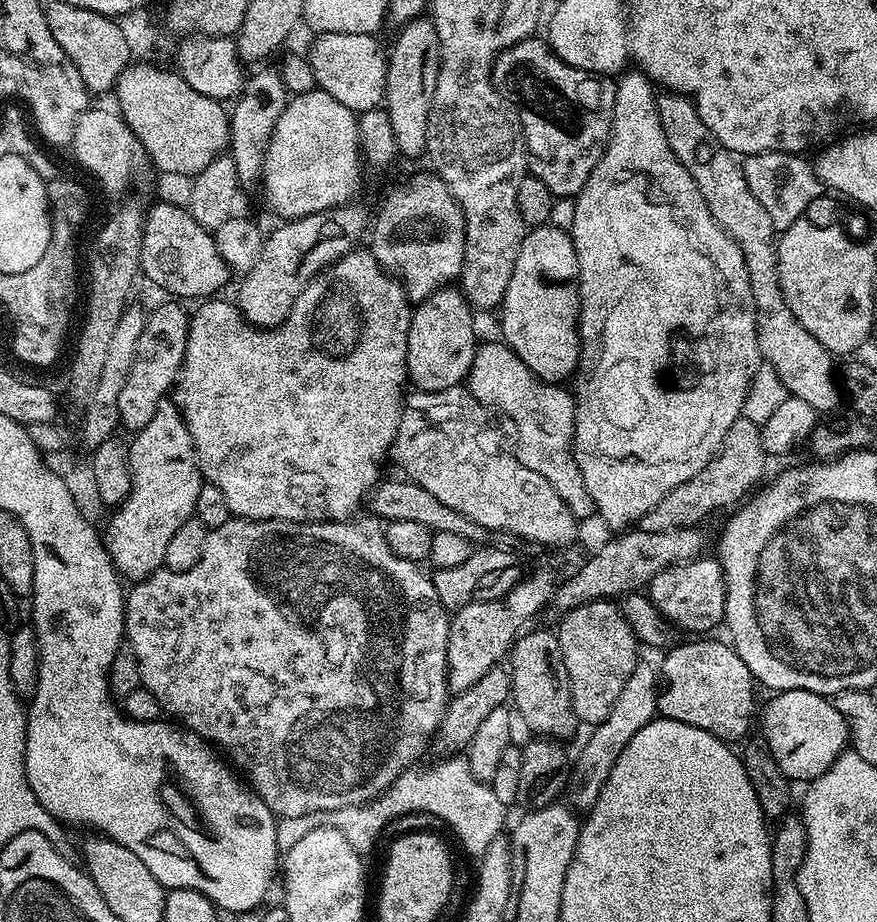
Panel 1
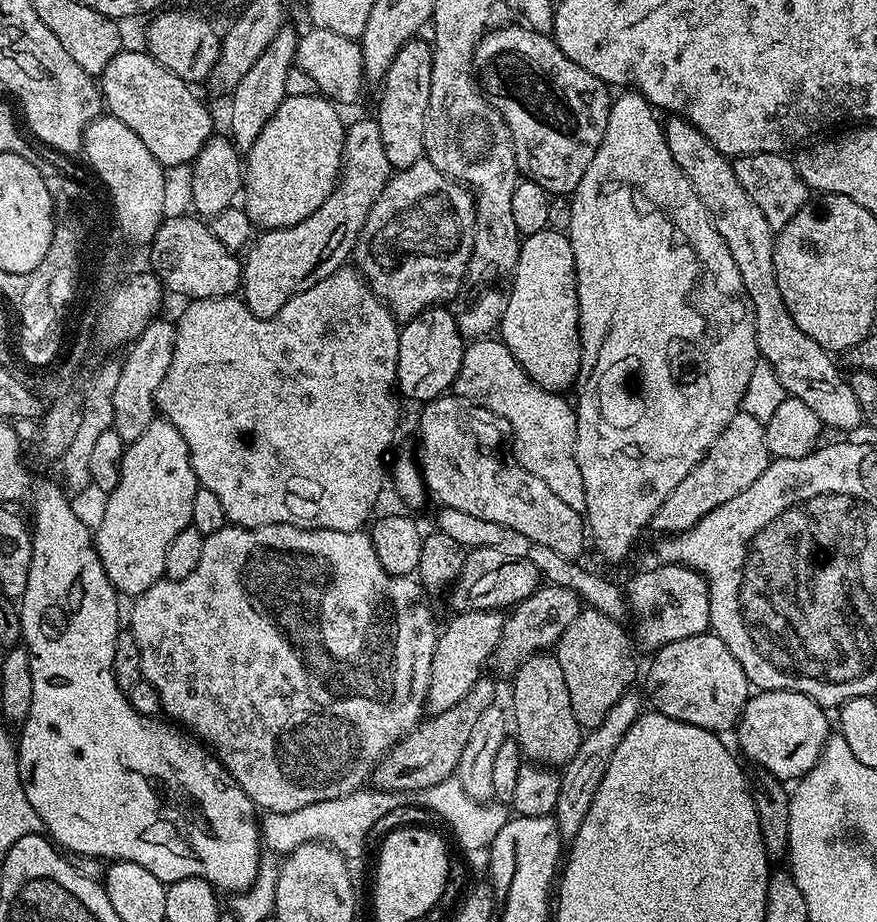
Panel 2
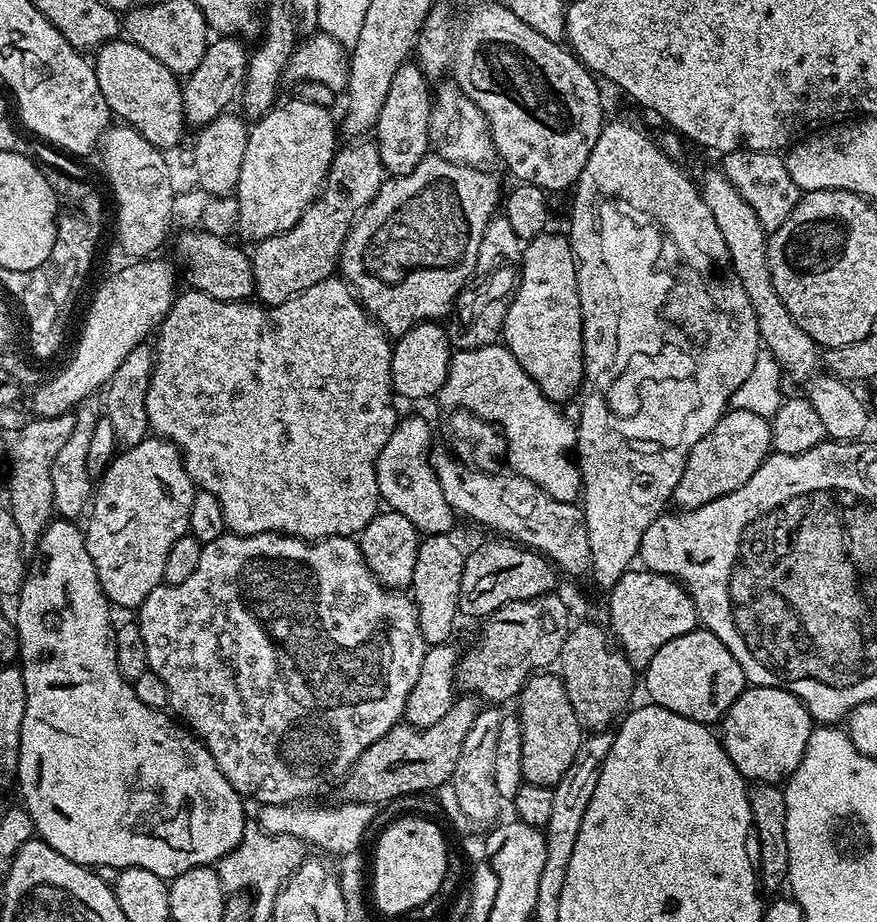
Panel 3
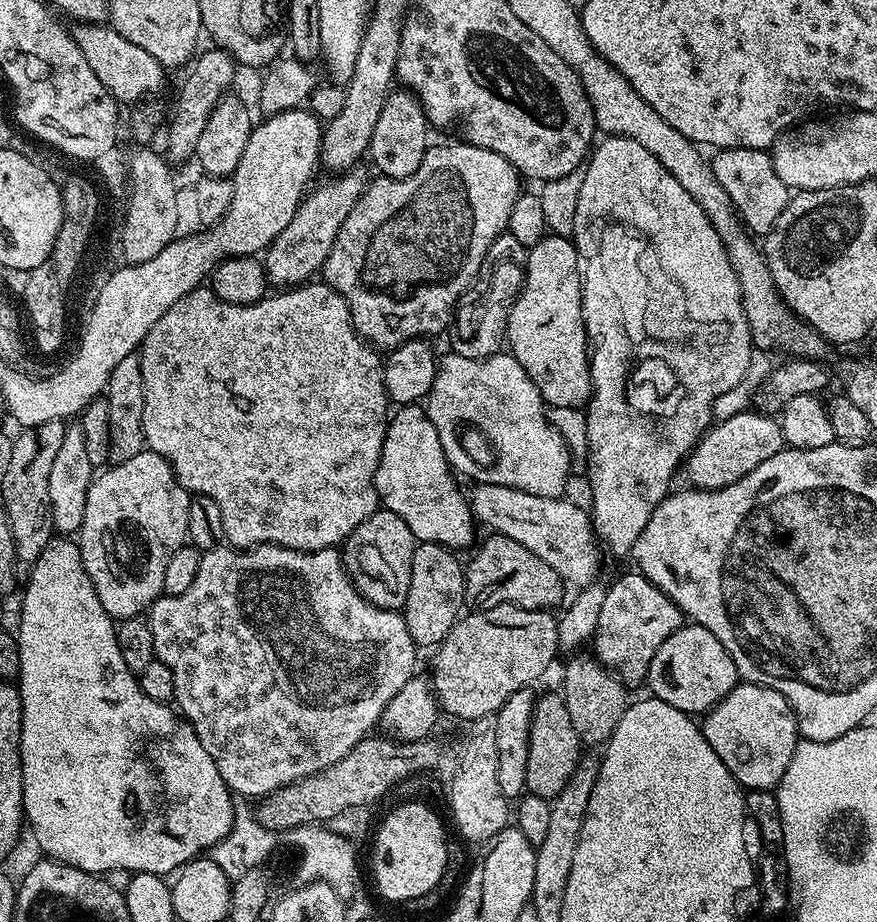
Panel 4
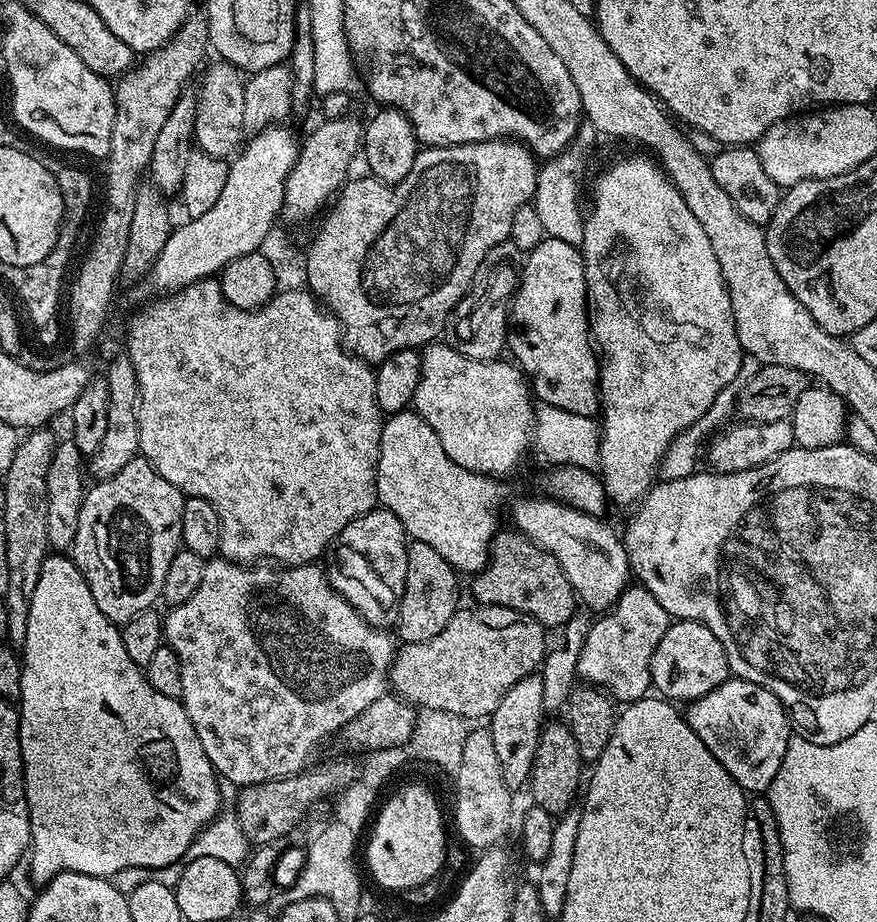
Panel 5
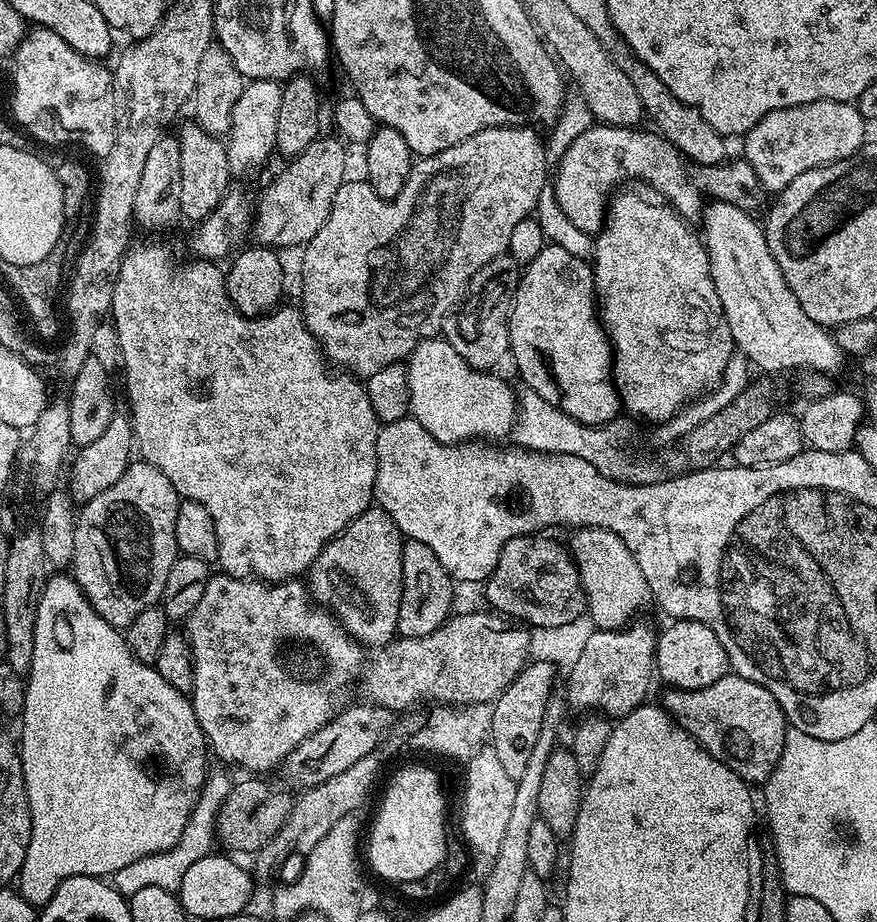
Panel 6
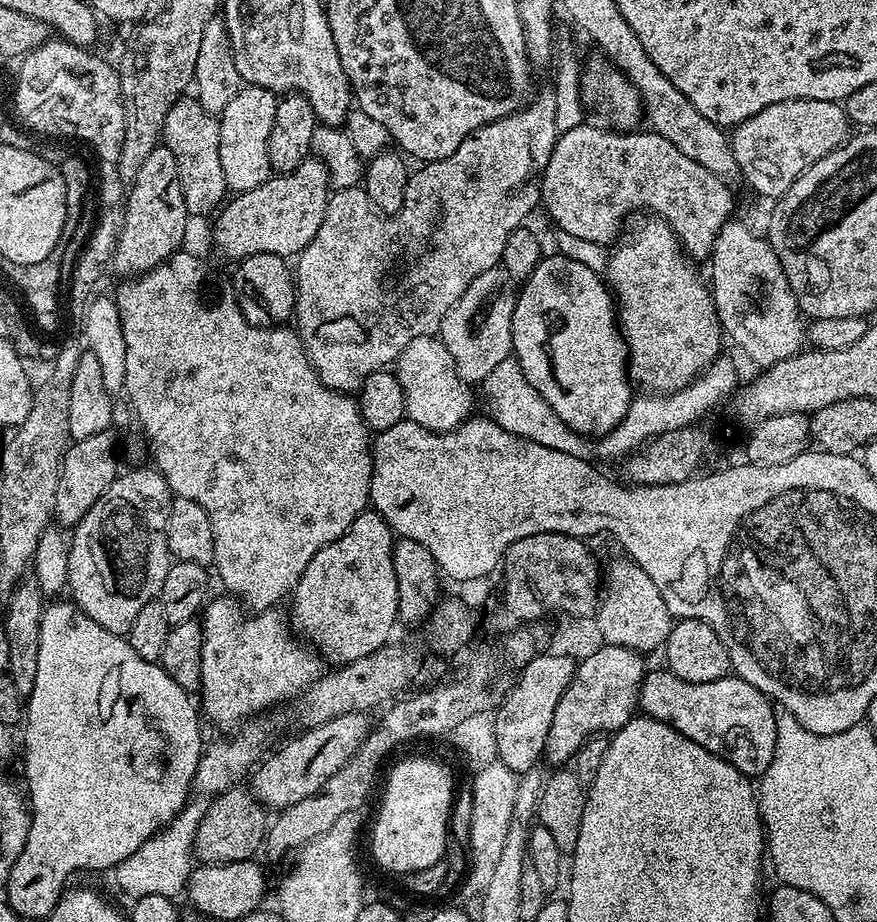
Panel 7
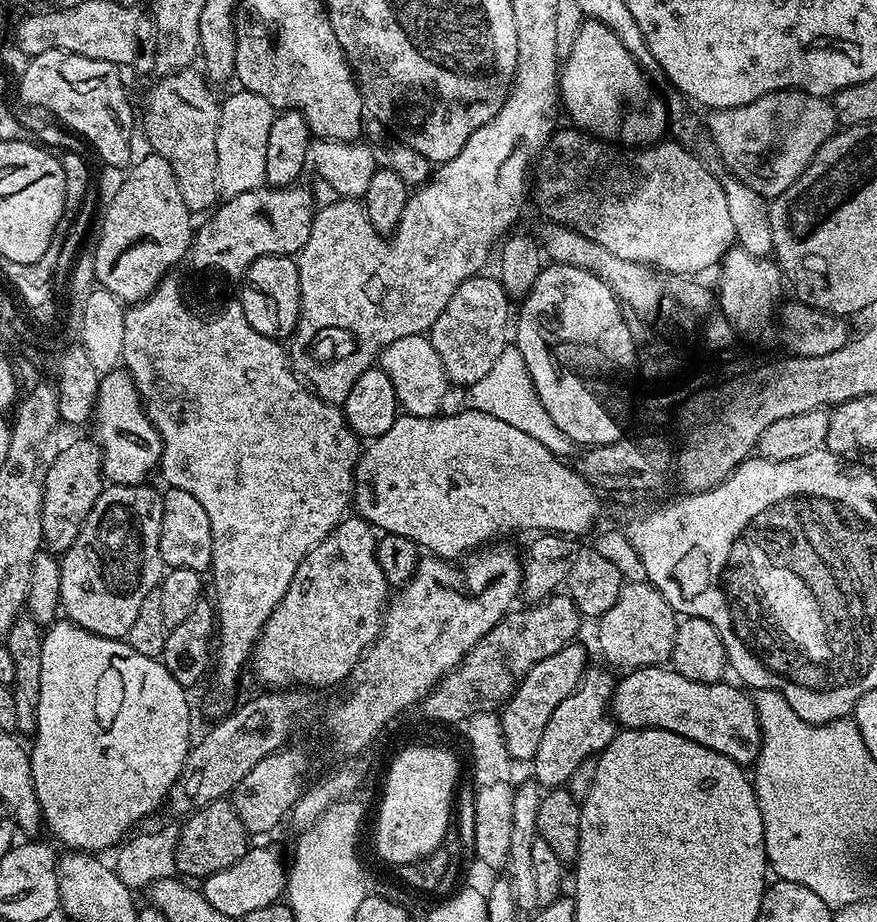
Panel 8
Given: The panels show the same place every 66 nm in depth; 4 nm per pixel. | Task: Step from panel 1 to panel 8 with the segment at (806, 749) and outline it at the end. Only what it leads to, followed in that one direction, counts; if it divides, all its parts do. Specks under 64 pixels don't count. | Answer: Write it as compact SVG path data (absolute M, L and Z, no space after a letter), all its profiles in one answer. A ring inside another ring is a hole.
M671 666L633 668L625 671L617 679L616 689L612 691L610 711L617 725L624 728L670 730L674 734L682 734L682 738L690 738L690 742L698 742L718 754L726 754L726 758L730 758L736 764L752 766L755 765L758 758L760 743L762 742L756 702L743 687L737 686L735 683L732 683L733 685L728 683L694 682L690 678L682 678L682 674L678 674L676 669Z

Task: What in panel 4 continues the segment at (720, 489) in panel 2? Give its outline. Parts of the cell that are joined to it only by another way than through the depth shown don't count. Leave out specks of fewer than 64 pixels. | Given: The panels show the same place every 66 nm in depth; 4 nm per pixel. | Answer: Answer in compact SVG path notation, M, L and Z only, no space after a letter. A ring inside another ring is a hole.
M756 410L739 412L734 418L713 423L697 440L686 457L687 483L694 488L725 488L750 474L754 466L766 462L766 458L778 454L783 447L785 442L779 419Z

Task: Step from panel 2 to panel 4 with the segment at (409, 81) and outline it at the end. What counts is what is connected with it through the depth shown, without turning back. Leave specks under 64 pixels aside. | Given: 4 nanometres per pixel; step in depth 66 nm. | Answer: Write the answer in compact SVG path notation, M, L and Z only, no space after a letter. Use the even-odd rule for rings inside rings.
M389 91L384 97L382 114L378 114L378 123L374 126L374 134L370 134L367 151L370 160L372 156L373 166L377 168L375 171L391 180L410 178L410 174L422 166L424 152L430 146L430 125L424 117L424 108L411 92L399 91Z

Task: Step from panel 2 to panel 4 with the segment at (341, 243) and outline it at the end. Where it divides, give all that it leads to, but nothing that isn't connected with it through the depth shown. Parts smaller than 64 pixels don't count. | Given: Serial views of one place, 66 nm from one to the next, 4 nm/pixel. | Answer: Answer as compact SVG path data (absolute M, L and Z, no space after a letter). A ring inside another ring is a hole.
M349 170L339 174L329 175L325 184L317 183L300 201L300 208L294 214L294 218L290 218L290 226L286 226L286 230L282 230L282 234L278 234L278 238L263 253L262 263L264 271L268 274L268 279L276 286L299 286L305 282L311 281L312 276L321 271L328 254L334 246L334 238L338 238L338 230L342 230L342 222L346 220L346 214L350 214L350 210L354 208L358 198L364 193L366 187L366 179L358 170Z

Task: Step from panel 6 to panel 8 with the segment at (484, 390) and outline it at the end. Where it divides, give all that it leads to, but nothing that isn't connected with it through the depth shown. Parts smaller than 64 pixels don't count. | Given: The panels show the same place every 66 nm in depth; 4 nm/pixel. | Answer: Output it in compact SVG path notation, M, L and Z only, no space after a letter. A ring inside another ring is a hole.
M427 335L398 338L390 346L382 349L378 357L378 366L394 382L396 403L409 416L439 416L444 404L444 395L450 389L450 381Z

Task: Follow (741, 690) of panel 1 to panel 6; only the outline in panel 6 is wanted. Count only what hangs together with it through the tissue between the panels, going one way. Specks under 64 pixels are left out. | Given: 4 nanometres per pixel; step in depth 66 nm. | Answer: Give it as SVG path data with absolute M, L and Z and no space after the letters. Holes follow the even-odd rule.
M673 619L672 625L656 637L656 659L654 672L657 677L665 680L668 688L682 690L702 690L702 686L710 686L718 682L718 678L729 675L728 655L718 642L718 634L710 630L708 624L693 620Z

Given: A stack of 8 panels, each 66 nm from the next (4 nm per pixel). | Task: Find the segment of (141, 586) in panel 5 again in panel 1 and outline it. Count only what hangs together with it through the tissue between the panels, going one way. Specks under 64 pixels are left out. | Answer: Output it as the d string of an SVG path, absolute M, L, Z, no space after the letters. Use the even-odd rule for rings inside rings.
M175 403L160 404L154 418L150 418L150 422L146 422L146 426L139 429L133 436L136 437L130 440L128 449L132 489L128 497L113 511L116 513L108 520L108 532L103 533L104 545L108 547L112 564L121 577L128 582L144 580L150 574L164 568L166 545L174 535L174 530L178 530L182 522L193 519L196 515L198 490L202 483L192 435L188 424L184 421L181 409L177 408Z

